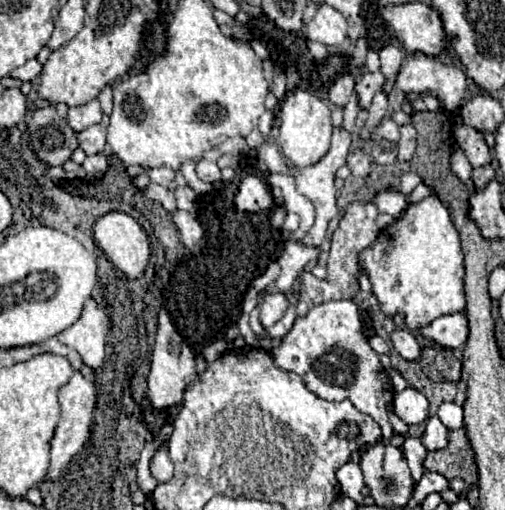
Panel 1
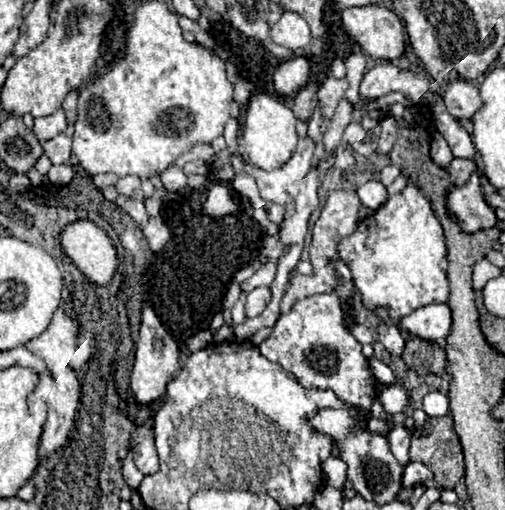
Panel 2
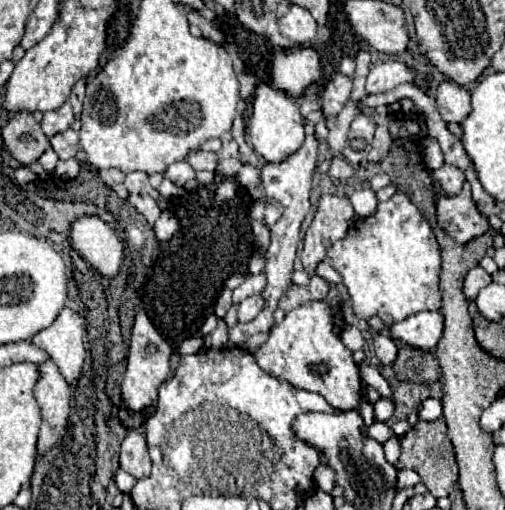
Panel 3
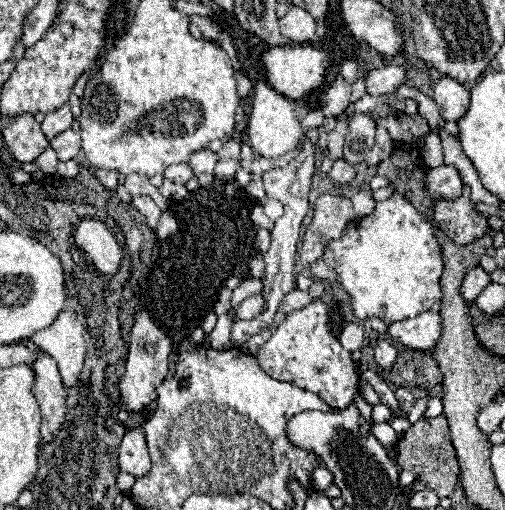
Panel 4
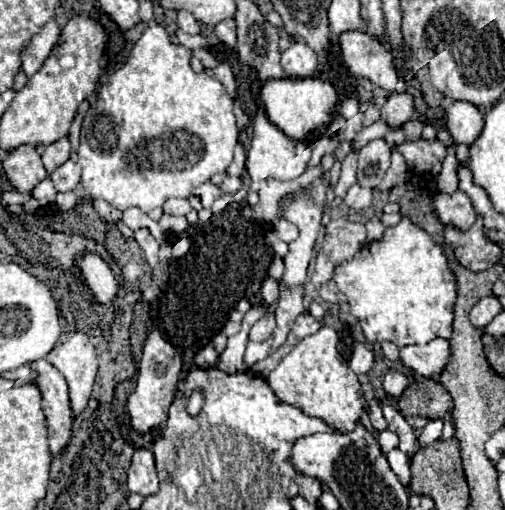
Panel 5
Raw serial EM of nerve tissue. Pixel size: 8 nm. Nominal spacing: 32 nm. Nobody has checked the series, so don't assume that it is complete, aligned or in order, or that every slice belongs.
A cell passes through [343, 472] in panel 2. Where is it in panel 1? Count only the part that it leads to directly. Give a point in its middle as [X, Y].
[351, 477]

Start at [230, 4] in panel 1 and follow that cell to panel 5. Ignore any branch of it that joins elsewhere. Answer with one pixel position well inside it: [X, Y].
[186, 23]

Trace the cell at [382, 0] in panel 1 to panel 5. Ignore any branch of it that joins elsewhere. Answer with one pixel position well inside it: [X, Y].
[344, 14]

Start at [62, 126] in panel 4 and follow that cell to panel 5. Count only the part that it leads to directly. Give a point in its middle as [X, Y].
[58, 153]

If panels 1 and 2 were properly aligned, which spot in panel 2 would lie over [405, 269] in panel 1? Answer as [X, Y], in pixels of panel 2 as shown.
[387, 259]

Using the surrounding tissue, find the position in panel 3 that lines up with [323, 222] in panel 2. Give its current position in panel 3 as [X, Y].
[316, 229]

